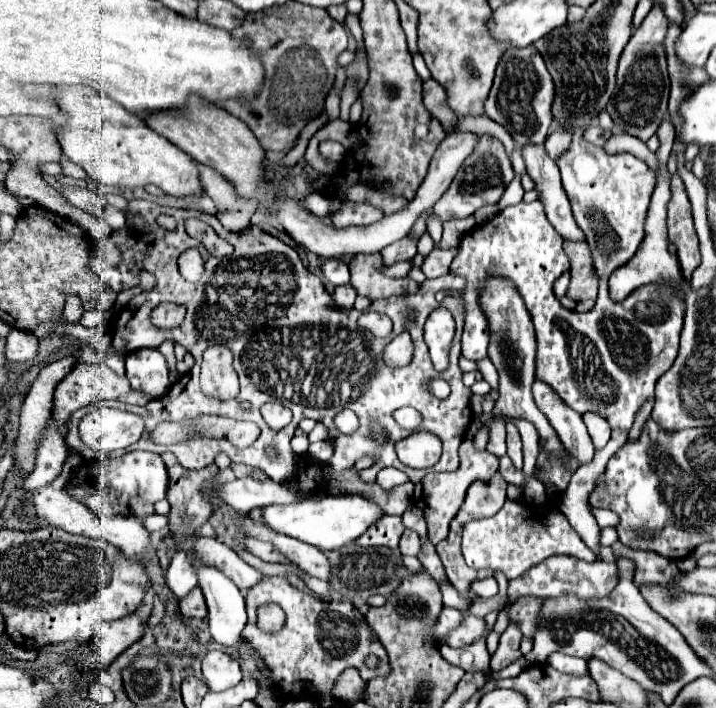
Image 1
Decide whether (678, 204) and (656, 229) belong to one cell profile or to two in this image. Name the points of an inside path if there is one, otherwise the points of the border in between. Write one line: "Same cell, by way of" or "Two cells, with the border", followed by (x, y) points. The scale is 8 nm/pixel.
Two cells, with the border (669, 241), (666, 218), (667, 207), (669, 204), (669, 199), (671, 198), (670, 182), (672, 179)

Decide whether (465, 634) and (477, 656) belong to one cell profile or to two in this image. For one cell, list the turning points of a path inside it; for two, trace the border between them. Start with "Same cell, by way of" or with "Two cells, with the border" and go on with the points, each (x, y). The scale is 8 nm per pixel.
Two cells, with the border (446, 643), (447, 645), (450, 645), (454, 648), (466, 647), (472, 645), (475, 641), (478, 641), (479, 639), (482, 639), (484, 636), (486, 636)

